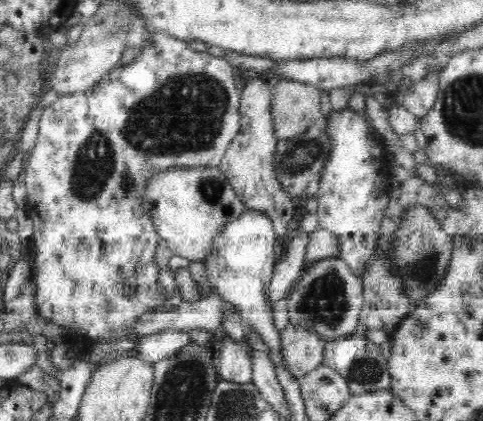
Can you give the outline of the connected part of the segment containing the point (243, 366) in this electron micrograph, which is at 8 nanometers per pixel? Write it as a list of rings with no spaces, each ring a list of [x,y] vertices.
[[[226,336],[219,341],[215,362],[220,380],[239,384],[252,382],[253,363],[250,353],[246,347],[231,337]]]

